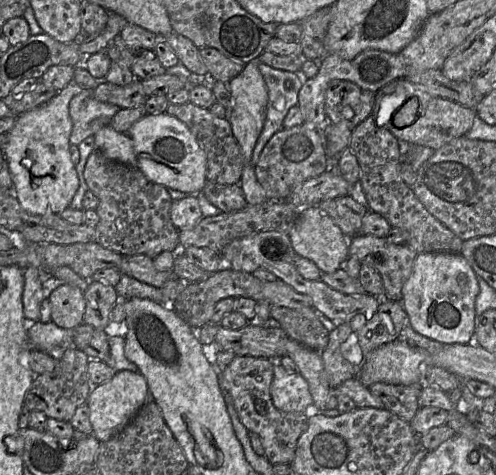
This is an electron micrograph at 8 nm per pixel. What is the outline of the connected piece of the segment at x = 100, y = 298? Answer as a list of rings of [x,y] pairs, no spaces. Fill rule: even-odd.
[[[90,281],[84,292],[84,299],[86,309],[83,323],[104,330],[110,322],[110,313],[118,302],[115,287],[98,281]]]

